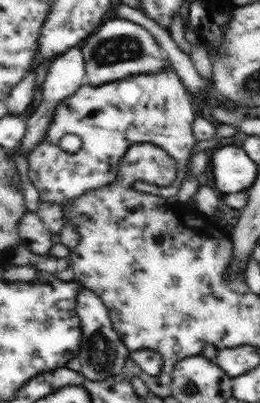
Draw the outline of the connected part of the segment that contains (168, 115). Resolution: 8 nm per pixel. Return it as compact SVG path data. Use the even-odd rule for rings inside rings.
M169 63L158 73L140 73L138 76L130 76L124 80L111 81L97 86L84 83L70 97L59 101L42 141L27 153L29 177L32 185L38 189L41 200L55 204L70 203L92 189L110 185L117 179L120 158L126 150L132 144L144 142L160 146L176 160L176 177L172 185L166 185L166 187L144 181L134 181L131 187L140 193L150 193L173 200L178 190L181 189L182 182L186 179L192 149L199 141L192 132L192 123L198 116L196 105L186 86L171 66ZM64 135L79 135L82 140L80 149L75 153L64 152L60 148L60 139Z

